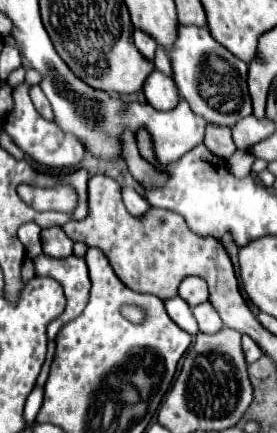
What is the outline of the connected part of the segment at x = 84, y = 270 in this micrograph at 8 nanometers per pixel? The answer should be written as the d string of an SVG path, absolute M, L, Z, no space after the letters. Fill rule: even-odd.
M40 255L34 259L34 267L36 267L36 275L54 277L64 287L64 295L68 299L66 311L48 325L48 339L54 339L56 333L62 329L62 325L76 319L88 303L88 297L90 297L88 267L86 267L86 261L76 255L70 255L66 259Z

